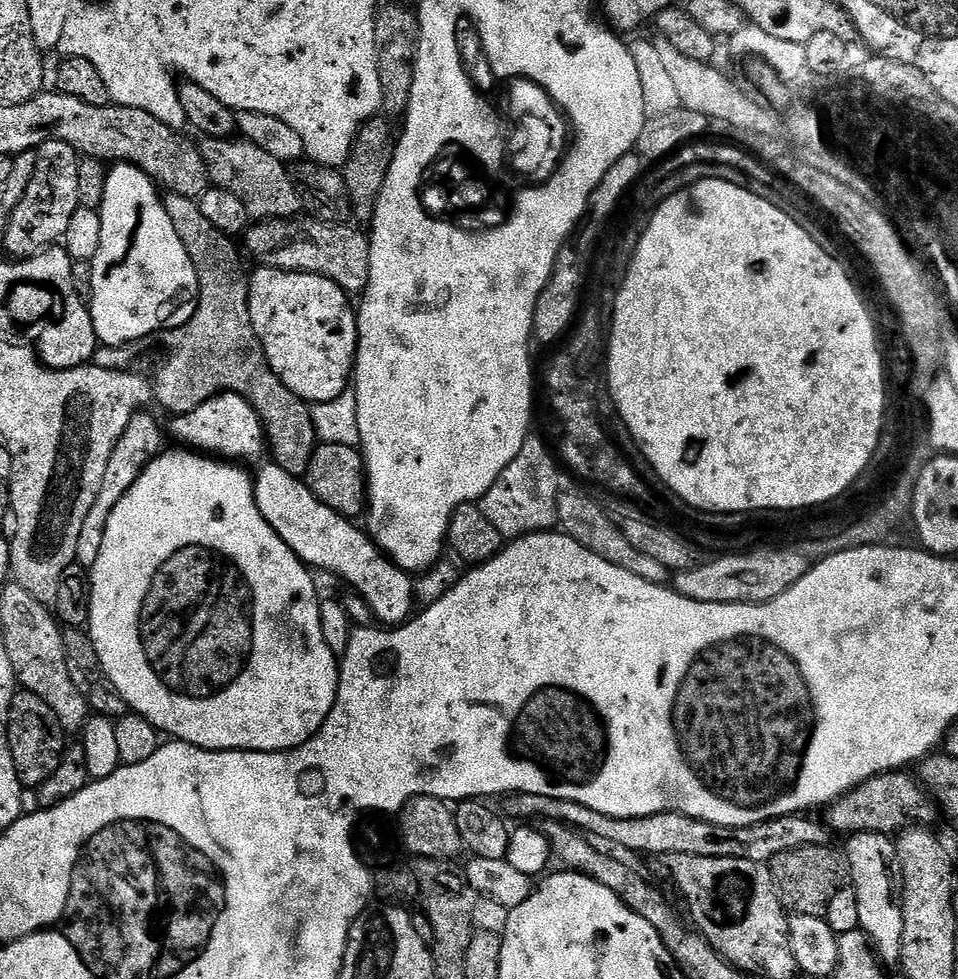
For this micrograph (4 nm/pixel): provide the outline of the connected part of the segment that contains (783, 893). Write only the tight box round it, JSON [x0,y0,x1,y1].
[770,847,849,916]

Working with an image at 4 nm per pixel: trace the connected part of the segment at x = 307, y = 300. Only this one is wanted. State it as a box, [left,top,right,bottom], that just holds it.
[248,266,358,405]

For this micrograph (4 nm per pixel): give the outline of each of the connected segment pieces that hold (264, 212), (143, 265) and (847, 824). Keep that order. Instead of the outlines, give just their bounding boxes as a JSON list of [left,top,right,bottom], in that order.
[[198,138,301,221],[90,164,200,348],[827,770,938,837]]

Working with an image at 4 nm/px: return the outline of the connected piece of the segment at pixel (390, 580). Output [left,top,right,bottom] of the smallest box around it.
[254,462,413,626]

